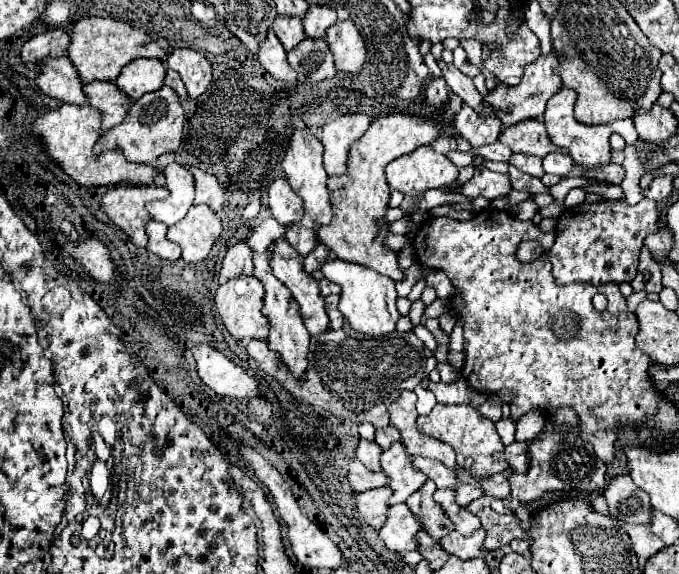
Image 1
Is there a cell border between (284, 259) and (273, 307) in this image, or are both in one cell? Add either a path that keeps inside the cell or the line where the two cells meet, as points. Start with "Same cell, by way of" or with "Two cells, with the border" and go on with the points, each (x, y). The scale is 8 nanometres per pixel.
Two cells, with the border (270, 248), (273, 253), (273, 257), (269, 262), (272, 273), (284, 283), (285, 288), (289, 289), (293, 300), (297, 301), (307, 329)

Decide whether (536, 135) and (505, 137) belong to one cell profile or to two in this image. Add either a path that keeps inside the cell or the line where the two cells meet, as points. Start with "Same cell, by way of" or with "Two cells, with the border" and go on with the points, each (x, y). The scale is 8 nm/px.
Same cell, by way of (528, 131)

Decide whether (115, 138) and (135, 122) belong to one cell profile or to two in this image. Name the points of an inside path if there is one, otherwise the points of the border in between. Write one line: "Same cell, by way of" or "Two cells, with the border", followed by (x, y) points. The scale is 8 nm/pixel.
Same cell, by way of (127, 136)

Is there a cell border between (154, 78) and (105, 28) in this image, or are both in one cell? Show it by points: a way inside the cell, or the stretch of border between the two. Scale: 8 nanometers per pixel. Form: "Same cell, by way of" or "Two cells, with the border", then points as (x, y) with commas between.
Two cells, with the border (115, 82), (122, 69), (137, 58), (165, 60)

